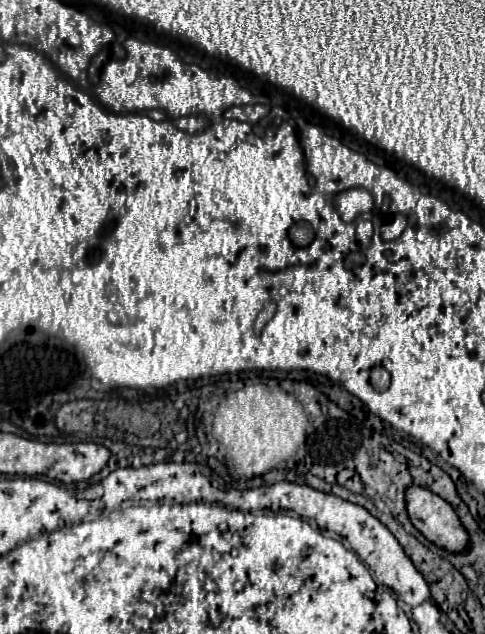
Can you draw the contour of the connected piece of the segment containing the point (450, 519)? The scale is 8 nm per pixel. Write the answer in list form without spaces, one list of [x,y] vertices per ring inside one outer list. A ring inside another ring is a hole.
[[[410,486],[406,490],[406,506],[412,524],[426,540],[454,554],[468,550],[468,532],[446,500],[426,488]]]

